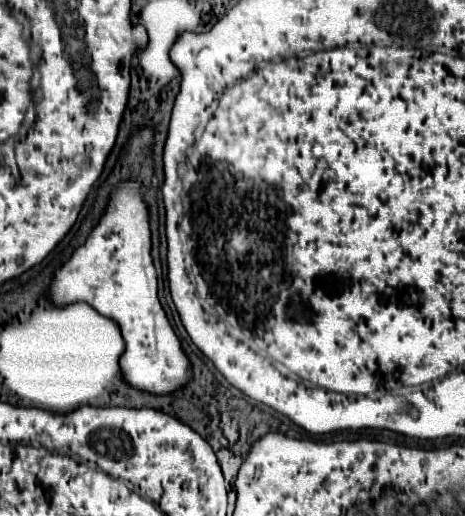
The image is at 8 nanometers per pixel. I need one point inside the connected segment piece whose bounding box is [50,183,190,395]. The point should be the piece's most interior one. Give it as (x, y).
(113, 271)

